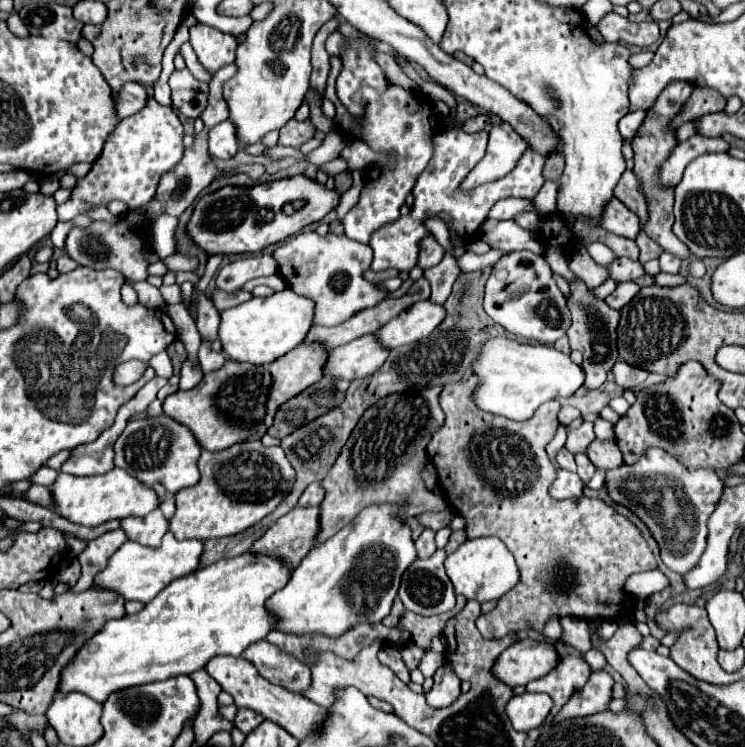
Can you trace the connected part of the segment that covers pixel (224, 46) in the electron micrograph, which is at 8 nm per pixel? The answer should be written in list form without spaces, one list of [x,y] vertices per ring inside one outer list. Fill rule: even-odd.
[[[200,23],[190,29],[190,43],[208,73],[216,73],[224,65],[234,63],[236,41],[228,33]]]

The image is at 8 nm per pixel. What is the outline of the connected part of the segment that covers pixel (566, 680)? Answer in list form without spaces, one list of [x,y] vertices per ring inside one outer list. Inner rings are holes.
[[[562,657],[552,673],[548,673],[538,681],[530,681],[526,685],[528,691],[548,693],[552,697],[554,709],[546,719],[546,725],[550,725],[552,717],[562,709],[562,705],[570,699],[570,695],[584,687],[588,677],[590,677],[590,667],[586,661],[582,661],[580,657]]]

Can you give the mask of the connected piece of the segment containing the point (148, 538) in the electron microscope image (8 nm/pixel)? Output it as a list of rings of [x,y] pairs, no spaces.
[[[160,509],[148,513],[146,517],[128,517],[120,521],[122,531],[130,541],[136,541],[140,545],[158,547],[164,533],[168,531],[168,521],[160,513]]]

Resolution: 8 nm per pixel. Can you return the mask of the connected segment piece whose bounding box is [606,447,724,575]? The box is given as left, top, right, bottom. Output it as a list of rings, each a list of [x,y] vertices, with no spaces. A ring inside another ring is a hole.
[[[648,449],[636,465],[620,465],[608,471],[608,491],[616,503],[632,509],[652,531],[660,545],[662,561],[676,573],[684,575],[690,571],[706,549],[708,537],[708,517],[716,509],[716,501],[724,489],[722,479],[712,469],[688,471],[680,461],[676,461],[664,449]],[[648,487],[664,487],[660,491],[650,491]],[[642,489],[642,493],[634,493]]]

